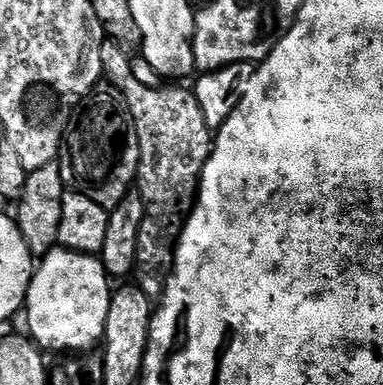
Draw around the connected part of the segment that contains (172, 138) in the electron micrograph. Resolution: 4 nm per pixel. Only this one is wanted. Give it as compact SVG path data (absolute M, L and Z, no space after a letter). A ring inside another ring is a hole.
M104 42L104 76L109 80L110 86L116 87L126 97L131 110L131 120L135 122L135 132L141 149L137 193L143 198L145 217L141 221L141 233L137 233L137 257L135 258L133 279L139 288L152 301L155 301L162 295L163 287L171 276L171 270L175 264L175 247L179 243L183 227L187 224L187 216L195 207L195 197L199 194L199 178L203 176L203 170L211 156L213 129L205 121L205 113L201 113L201 105L197 105L194 90L187 88L186 91L183 85L162 85L159 88L141 85L133 77L131 62L128 52L122 51L113 42Z

